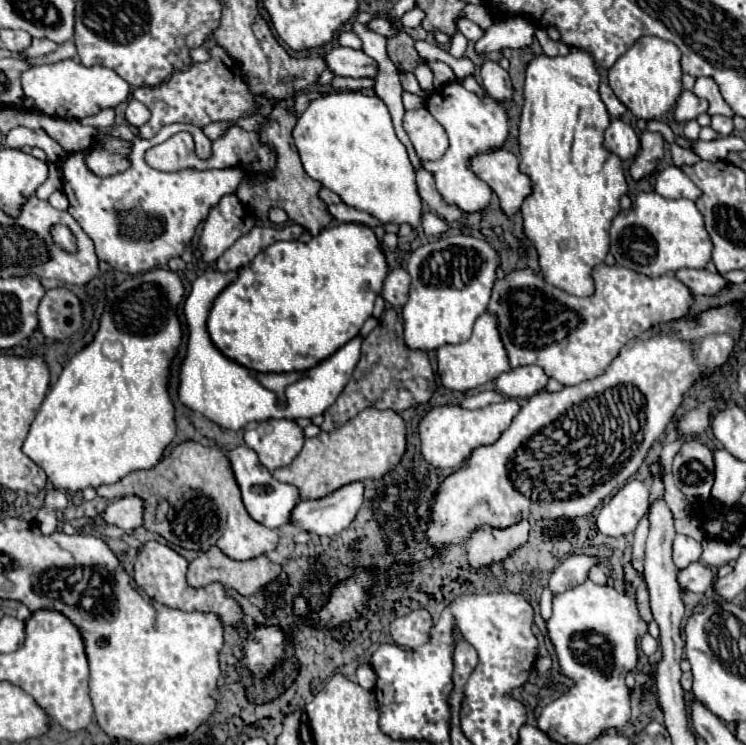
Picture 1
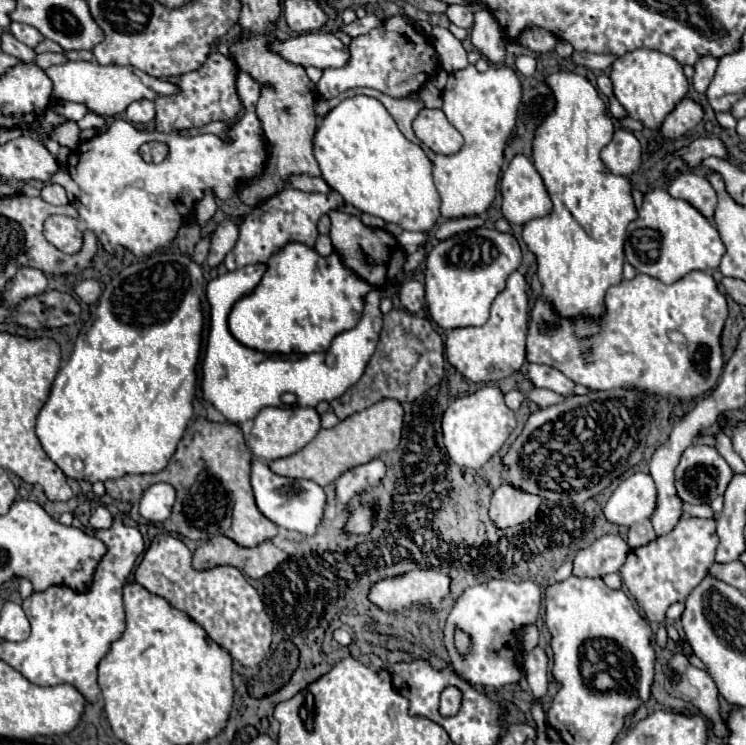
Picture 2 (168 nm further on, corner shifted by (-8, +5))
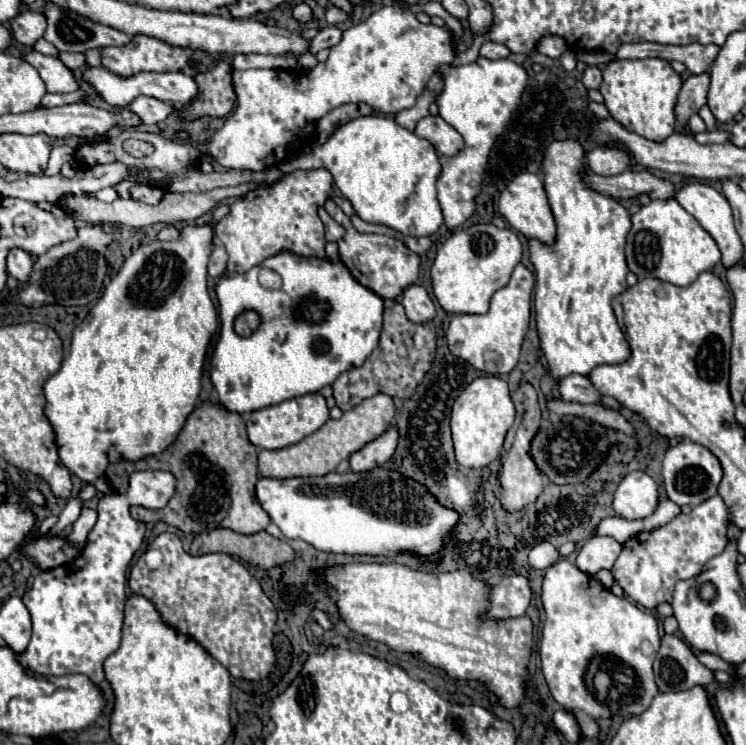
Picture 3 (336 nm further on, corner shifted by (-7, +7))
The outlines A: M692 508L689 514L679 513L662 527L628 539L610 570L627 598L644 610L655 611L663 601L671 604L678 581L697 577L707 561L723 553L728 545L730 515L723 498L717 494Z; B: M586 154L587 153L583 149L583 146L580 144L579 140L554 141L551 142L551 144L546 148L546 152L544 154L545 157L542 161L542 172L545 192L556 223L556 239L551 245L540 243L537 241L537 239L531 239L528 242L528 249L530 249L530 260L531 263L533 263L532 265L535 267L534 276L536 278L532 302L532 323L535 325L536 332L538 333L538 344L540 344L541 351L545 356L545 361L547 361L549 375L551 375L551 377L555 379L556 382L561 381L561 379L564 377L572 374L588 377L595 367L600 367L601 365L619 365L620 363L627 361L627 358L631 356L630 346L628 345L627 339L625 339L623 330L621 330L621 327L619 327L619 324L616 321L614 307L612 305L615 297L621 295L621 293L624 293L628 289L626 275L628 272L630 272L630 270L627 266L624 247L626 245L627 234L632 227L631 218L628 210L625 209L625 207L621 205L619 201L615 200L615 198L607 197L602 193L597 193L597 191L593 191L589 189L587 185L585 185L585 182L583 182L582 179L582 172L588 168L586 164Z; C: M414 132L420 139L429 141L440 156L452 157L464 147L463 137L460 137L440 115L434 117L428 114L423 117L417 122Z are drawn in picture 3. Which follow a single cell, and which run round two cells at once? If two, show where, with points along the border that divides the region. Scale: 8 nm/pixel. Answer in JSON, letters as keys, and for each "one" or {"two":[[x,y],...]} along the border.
{"A":"one","B":"one","C":"one"}

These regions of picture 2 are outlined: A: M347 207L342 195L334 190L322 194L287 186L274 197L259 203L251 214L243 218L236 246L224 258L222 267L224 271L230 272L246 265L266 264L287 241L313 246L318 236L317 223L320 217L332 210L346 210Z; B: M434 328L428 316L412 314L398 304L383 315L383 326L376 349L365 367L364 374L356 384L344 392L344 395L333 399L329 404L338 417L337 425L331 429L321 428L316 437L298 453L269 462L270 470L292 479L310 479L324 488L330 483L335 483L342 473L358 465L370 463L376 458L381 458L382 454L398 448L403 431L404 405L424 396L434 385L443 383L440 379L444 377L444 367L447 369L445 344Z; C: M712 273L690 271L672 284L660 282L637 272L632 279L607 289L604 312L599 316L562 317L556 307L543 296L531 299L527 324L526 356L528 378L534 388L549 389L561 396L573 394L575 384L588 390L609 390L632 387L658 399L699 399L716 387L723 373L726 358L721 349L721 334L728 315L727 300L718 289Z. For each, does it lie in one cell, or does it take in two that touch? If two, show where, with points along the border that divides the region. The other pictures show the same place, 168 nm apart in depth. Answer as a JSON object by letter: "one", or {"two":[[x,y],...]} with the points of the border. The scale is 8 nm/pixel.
{"A":"one","B":{"two":[[403,405],[395,398],[382,398],[366,408],[339,420]]},"C":{"two":[[528,364],[530,362],[548,364],[561,371],[575,383]]}}

